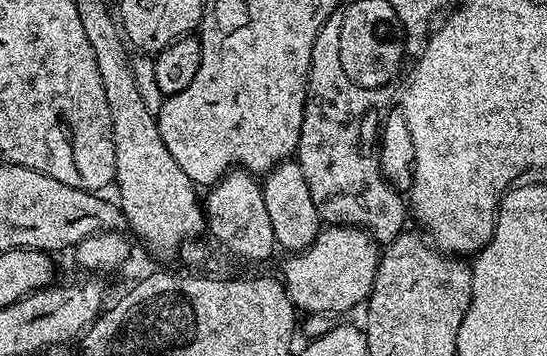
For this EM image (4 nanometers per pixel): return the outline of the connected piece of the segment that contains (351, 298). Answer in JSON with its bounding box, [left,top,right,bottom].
[282,225,378,313]

